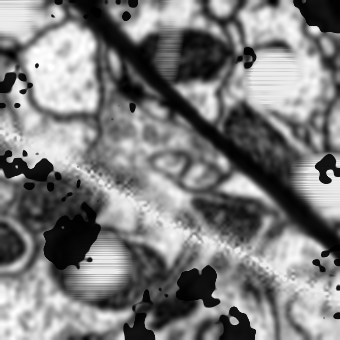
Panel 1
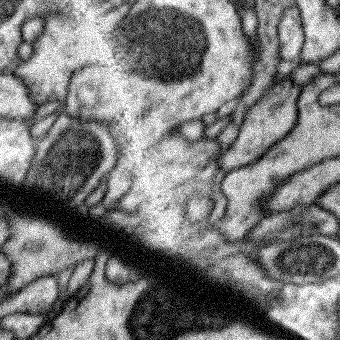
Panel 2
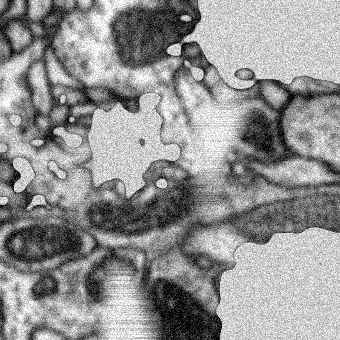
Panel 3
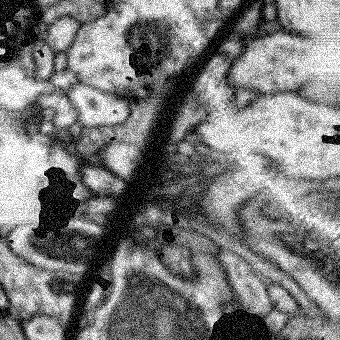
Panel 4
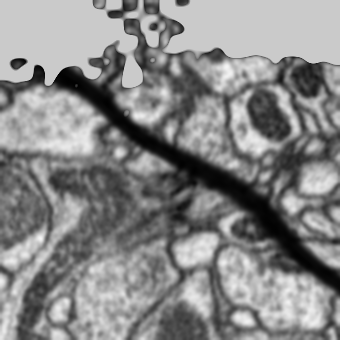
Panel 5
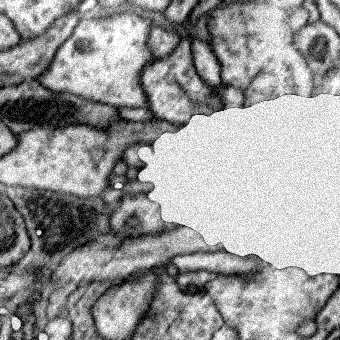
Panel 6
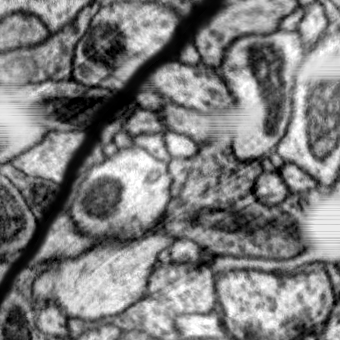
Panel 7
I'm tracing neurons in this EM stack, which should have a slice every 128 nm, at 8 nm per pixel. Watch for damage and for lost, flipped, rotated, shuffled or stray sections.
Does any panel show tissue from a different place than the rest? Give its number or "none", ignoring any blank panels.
none

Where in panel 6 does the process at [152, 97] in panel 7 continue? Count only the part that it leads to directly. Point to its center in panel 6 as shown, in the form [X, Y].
[129, 115]

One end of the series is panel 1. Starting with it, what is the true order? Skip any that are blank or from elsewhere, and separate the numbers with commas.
1, 2, 3, 4, 5, 6, 7

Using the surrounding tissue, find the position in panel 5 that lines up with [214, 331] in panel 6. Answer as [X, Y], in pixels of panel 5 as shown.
[226, 308]

